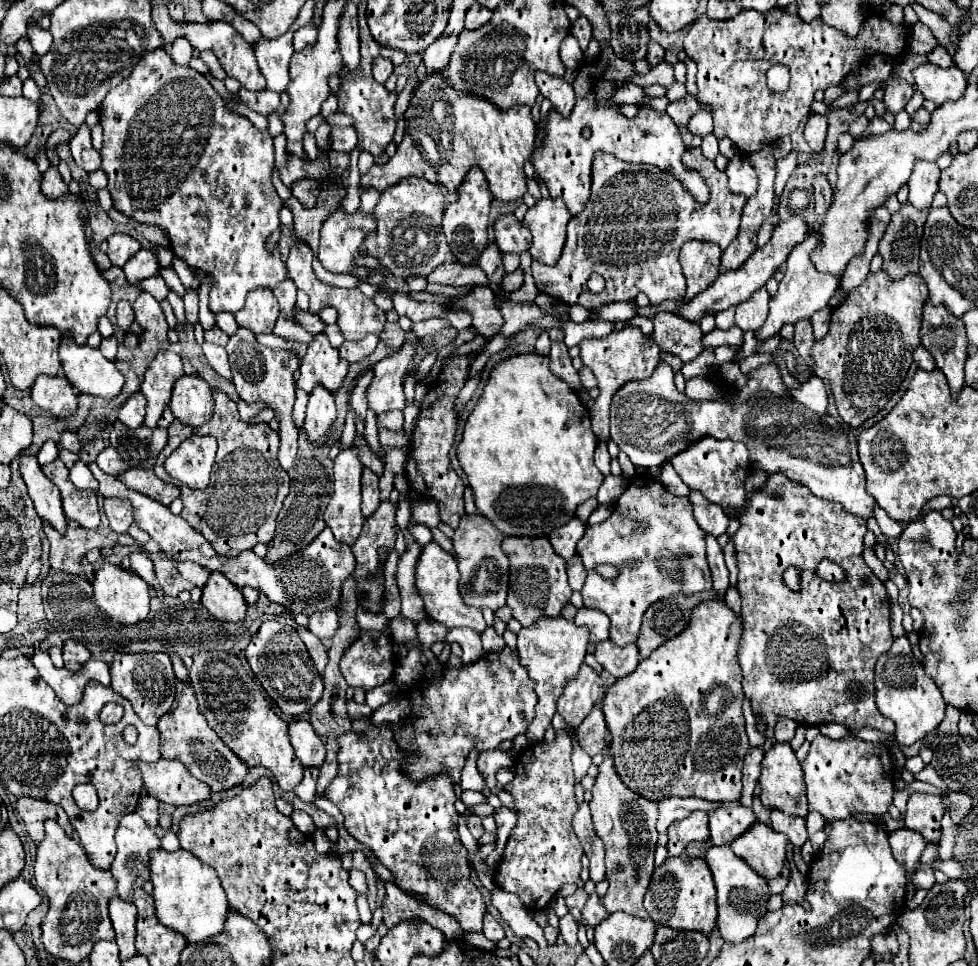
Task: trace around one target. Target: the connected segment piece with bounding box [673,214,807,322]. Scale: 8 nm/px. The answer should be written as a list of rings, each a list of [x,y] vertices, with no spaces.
[[[793,214],[789,220],[781,222],[781,224],[775,228],[775,232],[773,232],[769,244],[765,244],[763,248],[757,248],[757,252],[753,252],[753,256],[749,256],[749,260],[745,260],[745,264],[743,264],[741,268],[737,268],[737,270],[733,270],[733,272],[721,272],[721,274],[717,276],[717,280],[715,280],[705,292],[697,294],[693,300],[685,302],[679,310],[673,310],[673,314],[681,316],[681,318],[685,318],[685,320],[689,320],[689,322],[699,322],[705,314],[717,314],[717,312],[721,312],[721,310],[727,310],[727,308],[737,306],[739,302],[747,300],[755,290],[759,290],[759,288],[765,286],[765,282],[767,282],[767,280],[775,274],[775,270],[787,260],[789,252],[791,252],[801,240],[805,240],[805,236],[807,236],[807,224],[803,222],[803,218],[801,218],[799,214]]]

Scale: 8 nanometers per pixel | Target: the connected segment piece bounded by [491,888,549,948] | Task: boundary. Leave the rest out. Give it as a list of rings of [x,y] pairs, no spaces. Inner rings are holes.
[[[497,888],[495,892],[491,892],[491,902],[501,912],[501,918],[509,924],[509,928],[519,938],[533,938],[539,944],[539,948],[549,946],[543,936],[543,928],[533,920],[529,910],[521,904],[519,896],[513,896],[513,894]]]

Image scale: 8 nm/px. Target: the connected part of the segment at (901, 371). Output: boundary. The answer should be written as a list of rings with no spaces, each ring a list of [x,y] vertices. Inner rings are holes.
[[[883,270],[867,274],[865,282],[847,294],[847,300],[833,310],[825,338],[813,346],[815,376],[829,382],[837,414],[851,428],[861,426],[877,414],[899,390],[913,352],[921,344],[921,308],[927,302],[927,284],[919,274],[891,280]]]

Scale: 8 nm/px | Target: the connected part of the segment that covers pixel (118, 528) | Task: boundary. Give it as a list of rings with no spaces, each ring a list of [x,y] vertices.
[[[105,498],[103,508],[105,508],[105,516],[107,516],[111,528],[117,534],[125,534],[127,528],[133,524],[133,506],[129,504],[129,500]]]

